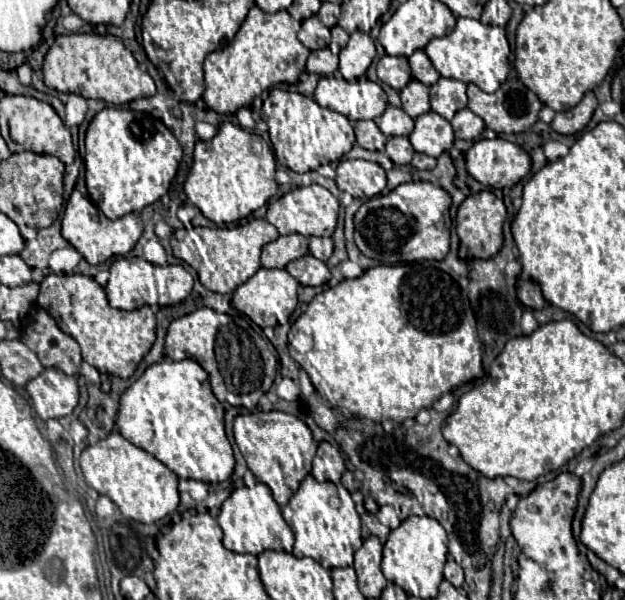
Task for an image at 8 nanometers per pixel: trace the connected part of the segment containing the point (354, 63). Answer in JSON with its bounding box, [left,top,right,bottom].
[339,32,375,80]

